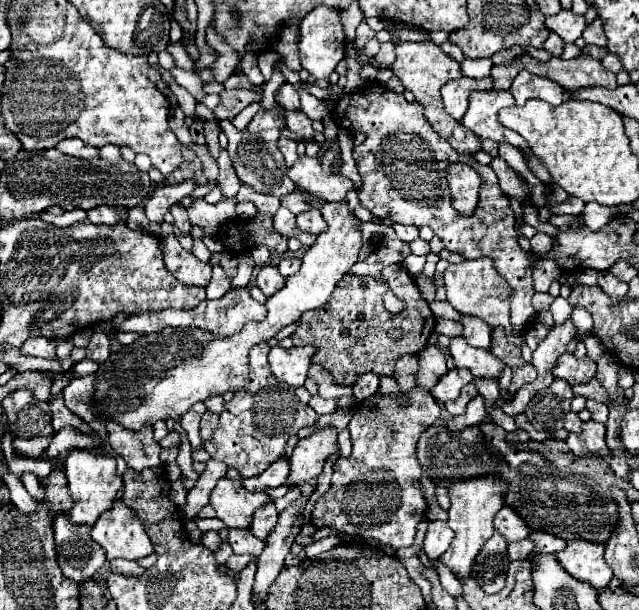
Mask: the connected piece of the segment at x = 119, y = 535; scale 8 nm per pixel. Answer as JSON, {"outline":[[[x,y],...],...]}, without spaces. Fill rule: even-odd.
{"outline":[[[117,499],[113,507],[95,521],[91,537],[105,549],[107,559],[123,557],[137,561],[153,553],[143,523],[121,499]]]}

